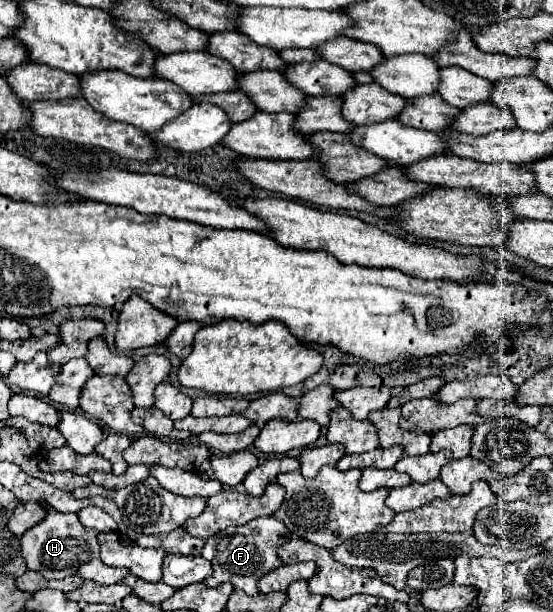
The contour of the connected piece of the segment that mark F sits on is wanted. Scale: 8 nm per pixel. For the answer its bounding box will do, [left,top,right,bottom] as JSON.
[201,515,291,595]

